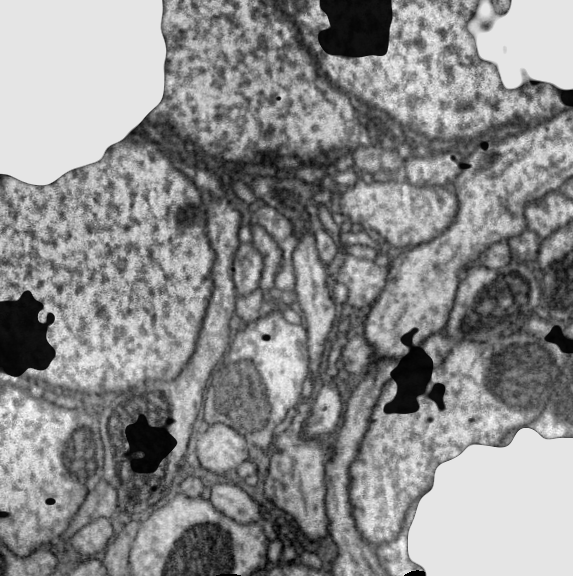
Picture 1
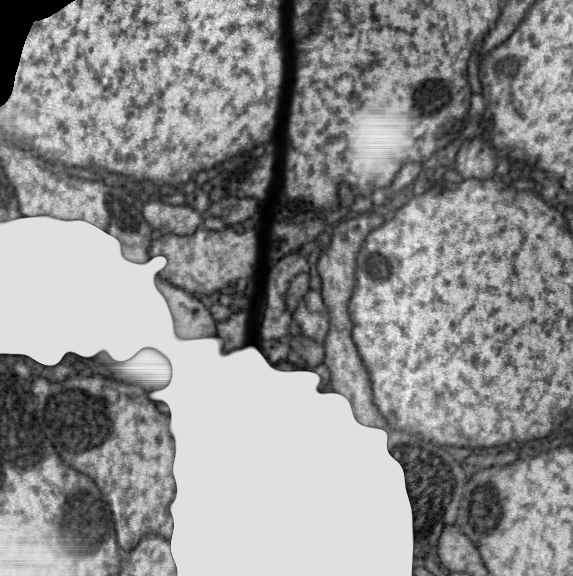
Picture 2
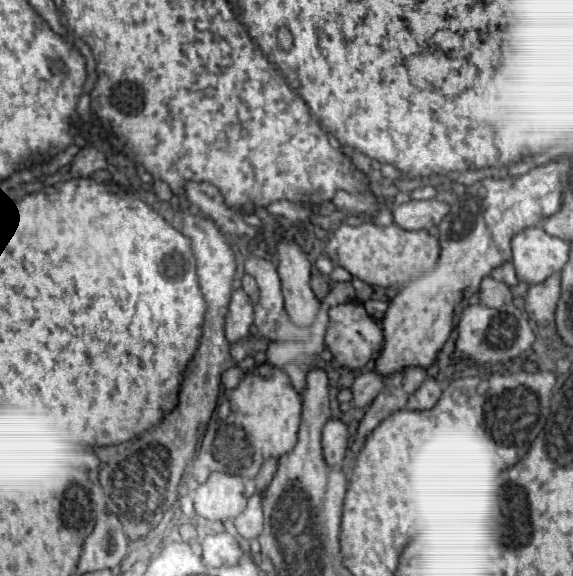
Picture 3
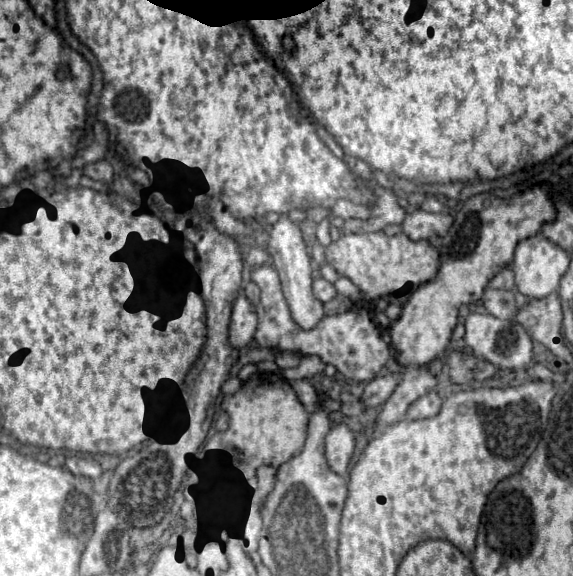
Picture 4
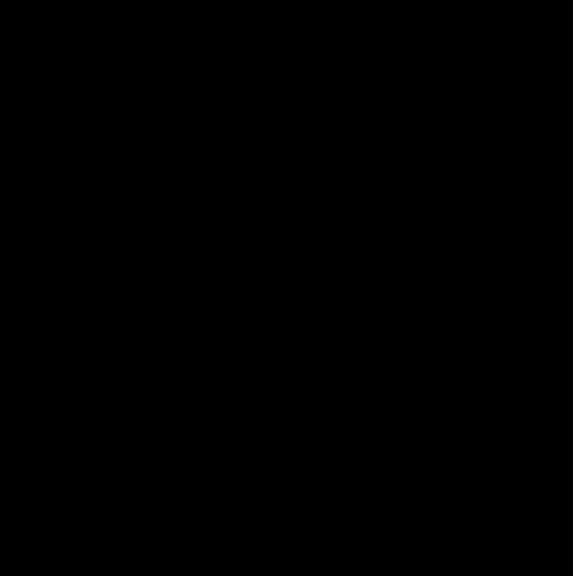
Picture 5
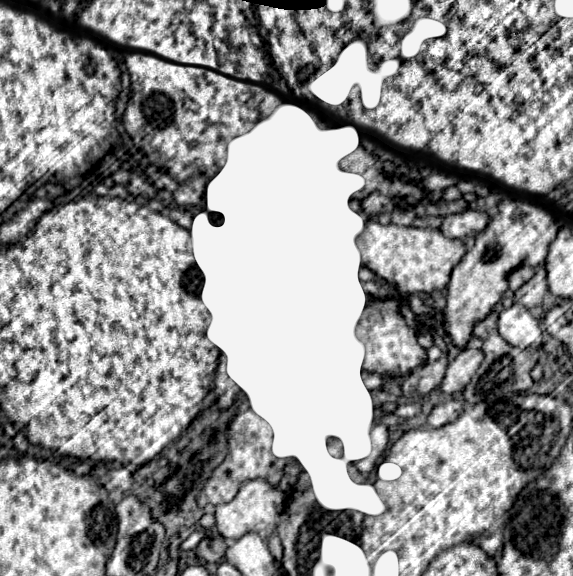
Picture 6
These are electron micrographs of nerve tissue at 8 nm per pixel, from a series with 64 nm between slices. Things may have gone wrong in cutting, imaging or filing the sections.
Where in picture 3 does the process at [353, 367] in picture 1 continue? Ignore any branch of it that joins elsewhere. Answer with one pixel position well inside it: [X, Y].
[367, 387]

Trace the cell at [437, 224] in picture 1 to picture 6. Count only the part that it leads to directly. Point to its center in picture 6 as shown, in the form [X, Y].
[420, 260]

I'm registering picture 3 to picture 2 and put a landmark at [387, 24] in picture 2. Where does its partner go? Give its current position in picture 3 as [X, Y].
[170, 26]

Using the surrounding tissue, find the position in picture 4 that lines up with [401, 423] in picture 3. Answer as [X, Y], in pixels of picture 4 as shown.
[403, 435]

